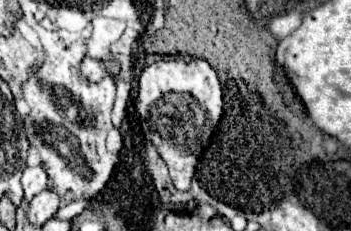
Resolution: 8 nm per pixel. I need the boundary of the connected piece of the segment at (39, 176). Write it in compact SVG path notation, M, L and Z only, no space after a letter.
M35 165L35 167L23 171L23 179L21 179L21 183L23 183L23 191L25 191L23 201L21 201L21 209L27 211L31 199L33 199L37 193L49 189L49 179L47 179L43 167L41 167L41 165Z

